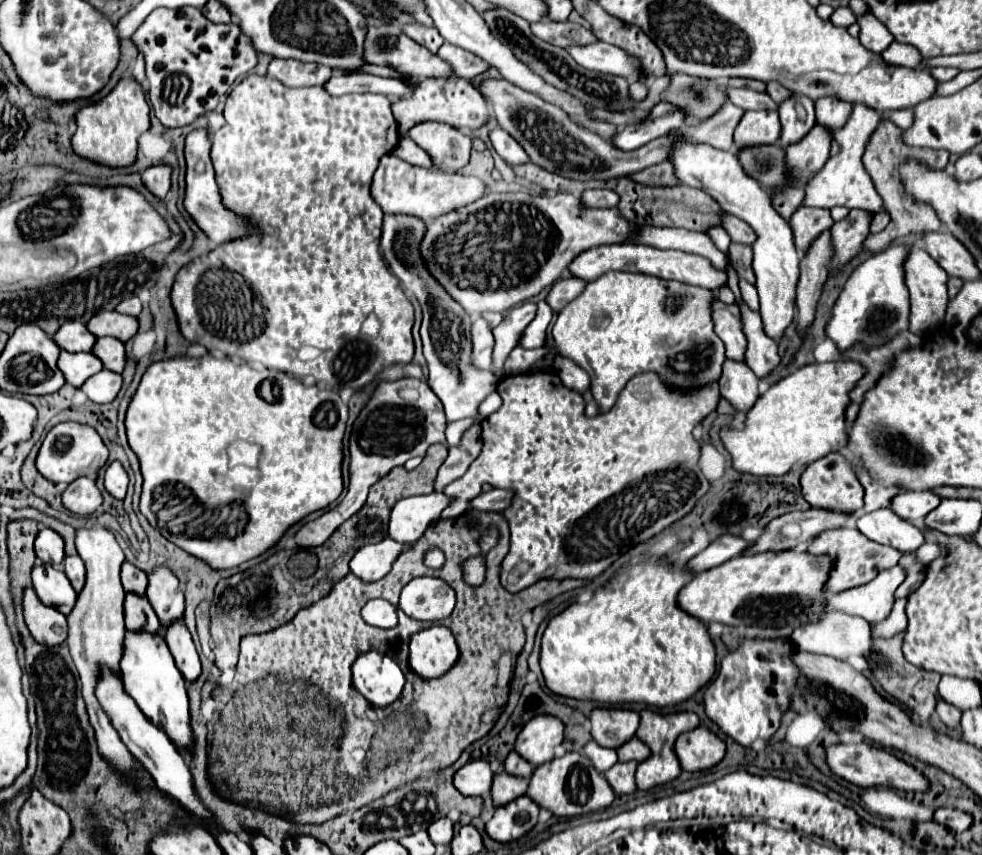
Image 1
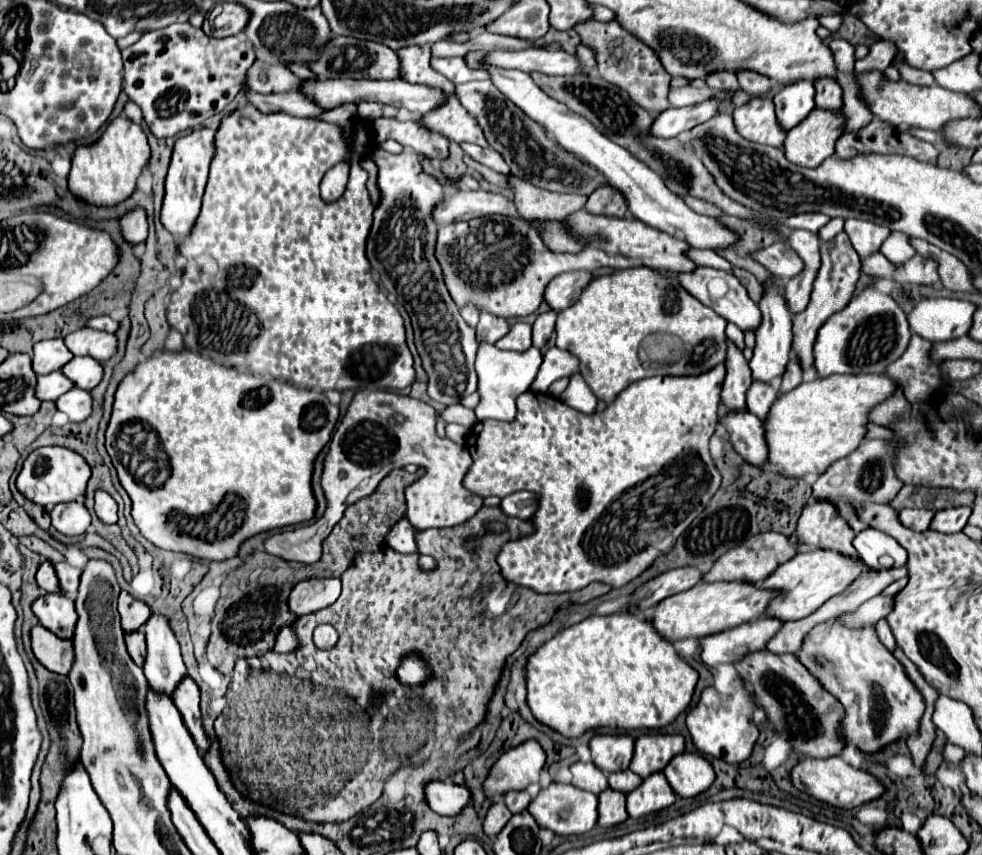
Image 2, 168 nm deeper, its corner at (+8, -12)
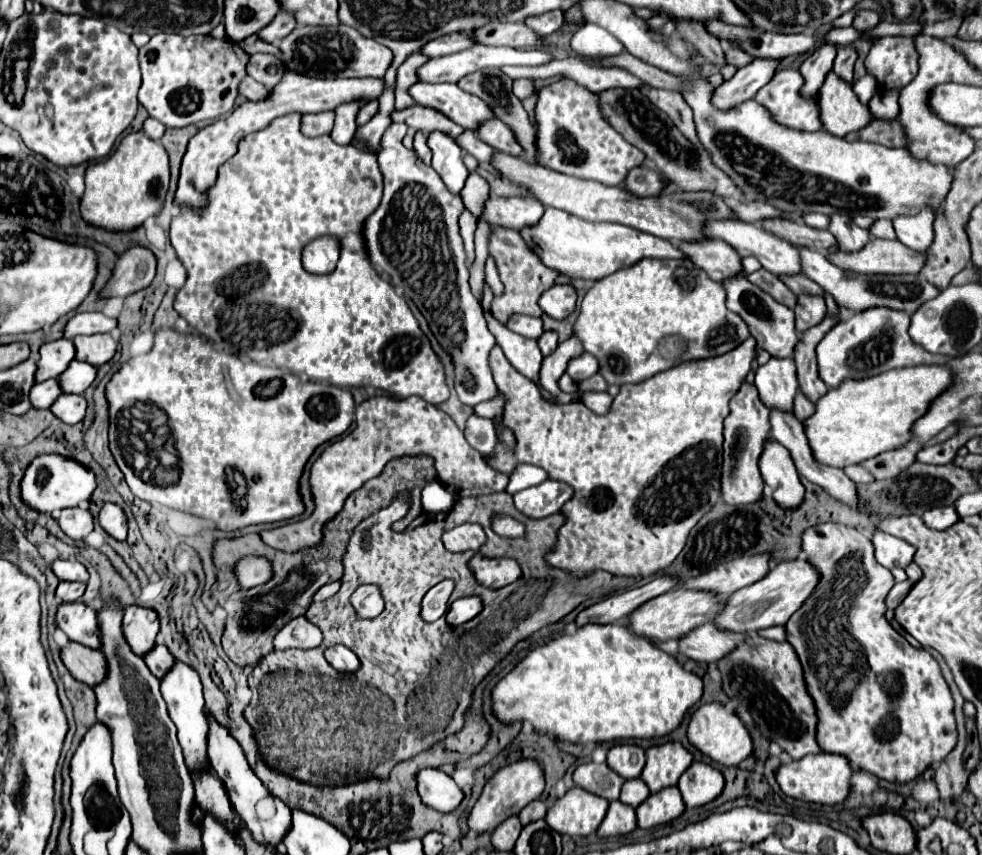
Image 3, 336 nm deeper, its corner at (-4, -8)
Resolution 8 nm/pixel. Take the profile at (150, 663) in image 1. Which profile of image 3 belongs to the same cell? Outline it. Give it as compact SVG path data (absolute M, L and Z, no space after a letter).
M214 773L192 775L192 779L196 785L196 799L194 799L196 805L200 805L206 813L212 813L220 821L224 821L224 825L228 825L230 831L238 831L238 825L234 823L232 805L228 801L222 781Z

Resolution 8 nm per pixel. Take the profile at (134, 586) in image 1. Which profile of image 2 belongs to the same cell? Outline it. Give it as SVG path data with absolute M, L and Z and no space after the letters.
M122 591L118 597L118 613L122 617L122 629L130 633L148 621L150 607L140 599L134 599L128 591Z

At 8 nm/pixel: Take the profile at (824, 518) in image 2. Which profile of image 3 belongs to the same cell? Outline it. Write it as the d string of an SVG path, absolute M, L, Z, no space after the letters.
M820 523L802 535L802 551L820 573L820 585L784 629L786 641L800 657L808 695L816 701L816 715L820 717L816 743L824 753L848 757L852 769L864 769L892 783L910 783L928 767L944 761L958 741L954 699L940 665L928 651L914 649L886 621L884 599L894 585L894 577L874 559L874 545L868 537L846 525Z

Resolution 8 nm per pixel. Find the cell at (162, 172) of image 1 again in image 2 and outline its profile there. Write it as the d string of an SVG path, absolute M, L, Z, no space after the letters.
M136 207L136 209L128 211L128 213L120 219L120 227L122 227L124 239L128 239L130 243L144 243L146 237L148 237L146 209Z

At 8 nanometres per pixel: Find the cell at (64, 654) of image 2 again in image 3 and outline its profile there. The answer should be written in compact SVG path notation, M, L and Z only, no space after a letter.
M70 643L70 647L64 647L62 659L72 677L90 687L104 681L108 673L108 663L104 661L104 653L84 647L80 643Z

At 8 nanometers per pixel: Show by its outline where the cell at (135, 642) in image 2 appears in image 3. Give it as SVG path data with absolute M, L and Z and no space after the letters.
M156 645L146 657L144 657L144 663L148 665L148 669L154 673L154 677L162 679L168 669L172 669L172 665L176 663L176 659L170 655L170 651L164 647L164 645Z

